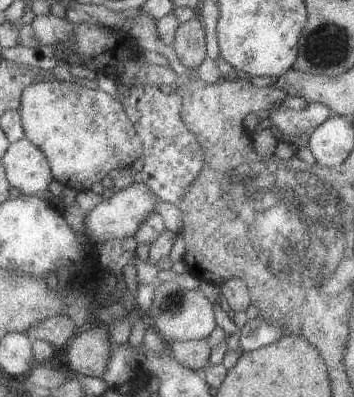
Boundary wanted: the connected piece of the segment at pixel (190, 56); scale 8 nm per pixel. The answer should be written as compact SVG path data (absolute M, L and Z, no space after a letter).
M194 16L177 26L172 45L181 66L195 72L206 57L204 27L198 17Z

